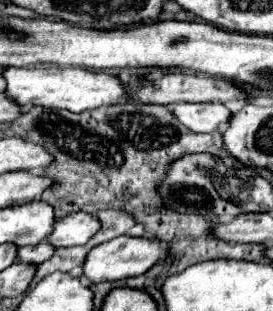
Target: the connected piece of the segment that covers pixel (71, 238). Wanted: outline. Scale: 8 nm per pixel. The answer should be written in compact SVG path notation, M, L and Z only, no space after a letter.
M87 212L67 214L65 218L57 218L53 224L53 232L49 234L49 244L55 248L61 246L77 246L85 244L89 236L99 230L99 220Z

